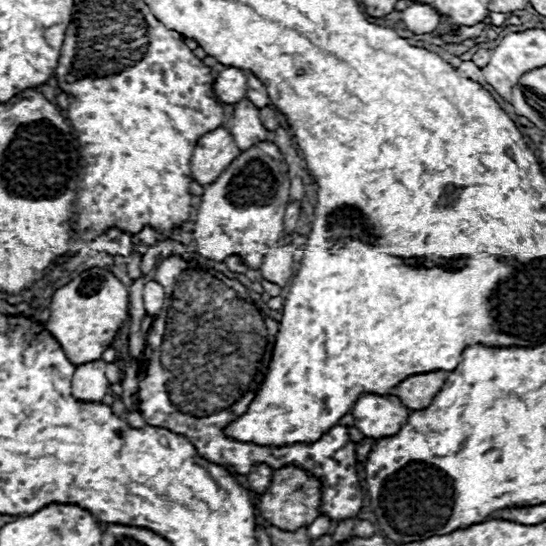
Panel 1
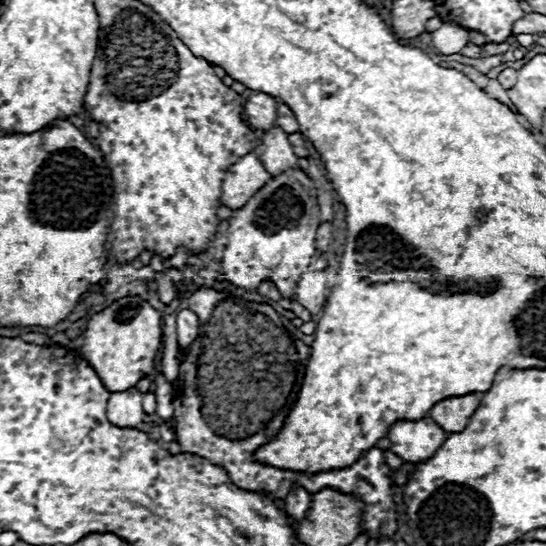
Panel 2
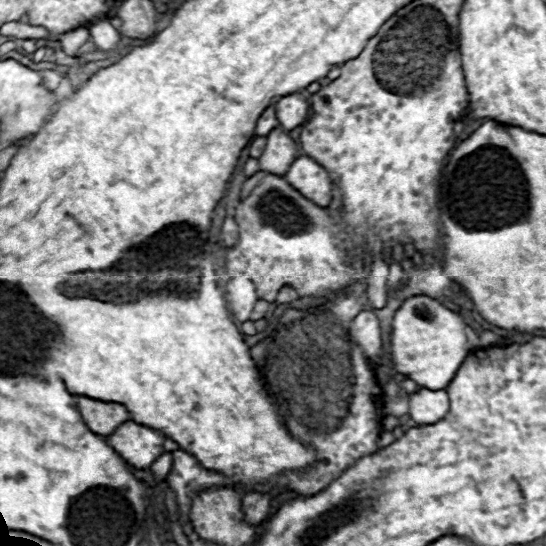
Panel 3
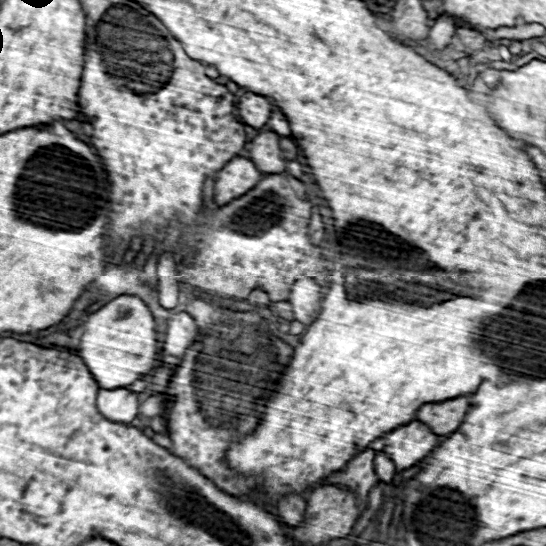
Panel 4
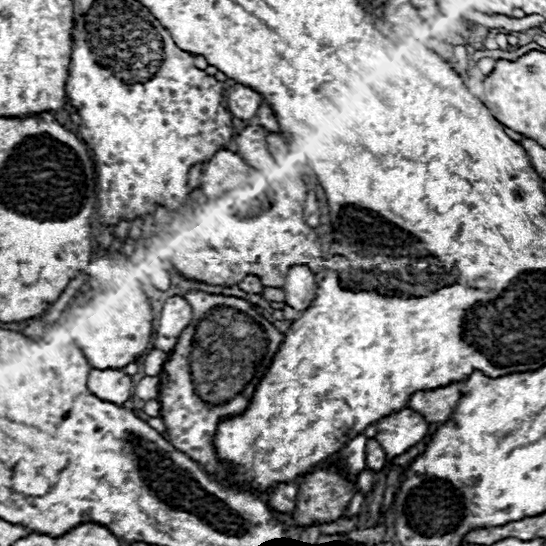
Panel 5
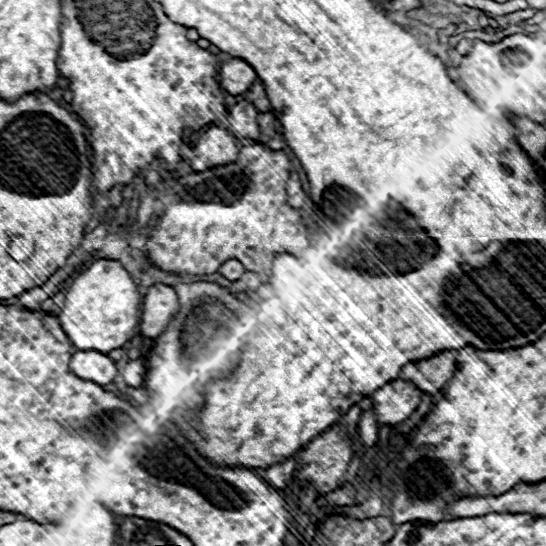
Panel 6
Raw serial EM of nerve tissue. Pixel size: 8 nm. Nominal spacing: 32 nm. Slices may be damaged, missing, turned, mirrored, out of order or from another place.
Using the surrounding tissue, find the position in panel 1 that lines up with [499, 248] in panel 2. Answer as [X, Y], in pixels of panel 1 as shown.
[467, 227]

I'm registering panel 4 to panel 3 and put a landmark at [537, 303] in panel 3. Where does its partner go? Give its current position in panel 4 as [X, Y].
[8, 303]

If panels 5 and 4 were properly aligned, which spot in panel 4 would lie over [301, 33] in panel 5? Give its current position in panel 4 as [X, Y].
[312, 39]

